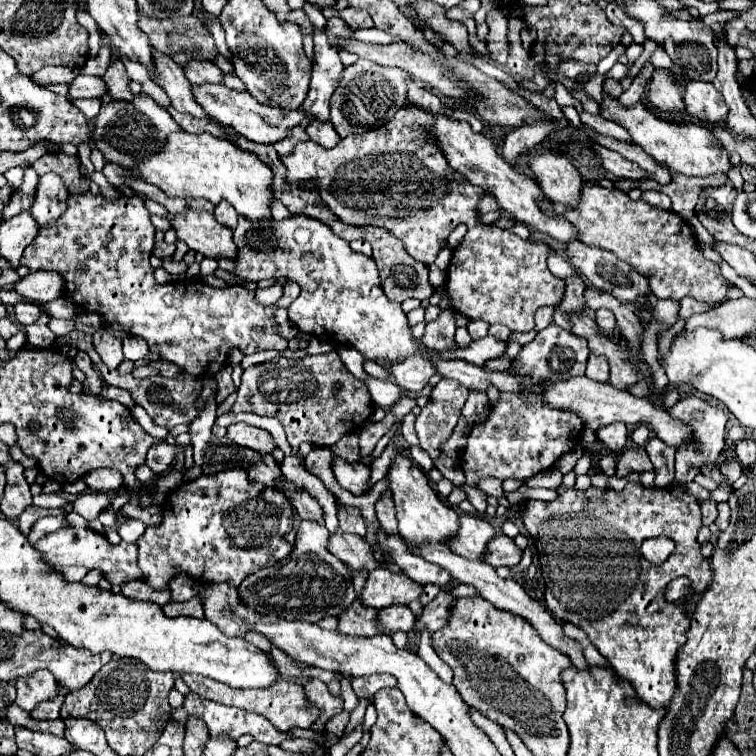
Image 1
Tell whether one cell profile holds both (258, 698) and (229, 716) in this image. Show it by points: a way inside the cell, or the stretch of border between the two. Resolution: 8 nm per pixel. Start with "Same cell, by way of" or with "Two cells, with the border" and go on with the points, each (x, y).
Two cells, with the border (191, 690), (204, 699), (263, 715), (278, 731), (288, 732)

